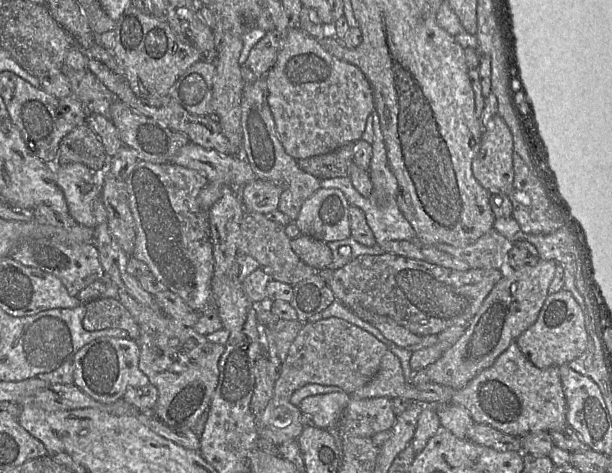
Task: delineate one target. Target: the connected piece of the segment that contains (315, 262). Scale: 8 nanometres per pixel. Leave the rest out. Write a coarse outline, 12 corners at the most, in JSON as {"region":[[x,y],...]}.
{"region":[[301,234],[294,253],[316,271],[332,263],[326,242]]}

